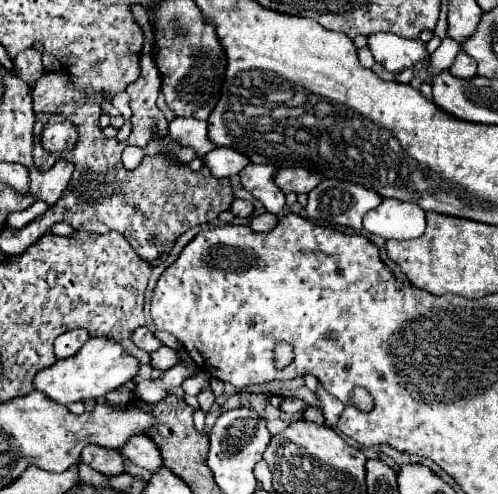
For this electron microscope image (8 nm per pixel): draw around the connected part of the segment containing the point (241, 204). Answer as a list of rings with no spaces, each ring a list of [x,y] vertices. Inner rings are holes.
[[[234,199],[232,207],[230,207],[230,211],[232,211],[236,217],[250,217],[252,209],[254,209],[252,203],[250,203],[250,201],[244,201],[244,199]]]

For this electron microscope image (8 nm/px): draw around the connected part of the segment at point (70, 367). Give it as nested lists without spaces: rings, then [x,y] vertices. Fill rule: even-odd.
[[[90,337],[86,341],[86,345],[78,351],[78,355],[56,361],[56,365],[50,369],[42,369],[34,377],[34,387],[40,389],[42,393],[46,393],[52,401],[56,401],[60,405],[68,405],[72,401],[104,397],[106,393],[132,381],[138,373],[138,367],[140,367],[140,363],[136,361],[136,357],[126,353],[118,341]]]

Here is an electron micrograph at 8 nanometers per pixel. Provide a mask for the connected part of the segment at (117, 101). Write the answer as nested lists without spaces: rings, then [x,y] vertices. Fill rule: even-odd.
[[[126,93],[114,95],[114,99],[112,99],[110,103],[124,115],[124,119],[130,119],[130,117],[132,117],[132,111],[130,111],[130,99],[128,99]]]

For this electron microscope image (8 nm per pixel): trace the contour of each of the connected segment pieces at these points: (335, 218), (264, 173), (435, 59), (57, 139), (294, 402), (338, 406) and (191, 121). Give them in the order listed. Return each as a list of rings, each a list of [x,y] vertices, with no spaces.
[[[322,179],[314,191],[308,193],[308,205],[306,205],[306,215],[312,221],[318,223],[330,223],[330,225],[344,225],[352,227],[356,231],[362,229],[362,217],[376,209],[382,203],[382,195],[374,195],[368,187],[358,187],[356,183],[346,183],[342,179]]]
[[[246,165],[239,173],[240,183],[246,191],[252,193],[254,199],[258,199],[268,213],[280,213],[284,209],[284,193],[274,183],[276,167],[270,165]]]
[[[446,37],[440,43],[440,47],[430,55],[430,61],[428,61],[428,73],[430,73],[430,77],[436,77],[438,73],[446,71],[454,63],[458,51],[460,51],[458,49],[458,43],[454,39]]]
[[[58,113],[50,115],[48,123],[44,125],[40,133],[40,143],[50,153],[62,153],[62,151],[74,149],[78,143],[78,133],[74,123],[70,123]]]
[[[284,397],[282,403],[280,403],[280,409],[282,409],[284,413],[290,413],[290,415],[294,415],[294,413],[302,413],[306,407],[308,407],[308,405],[306,405],[304,401],[300,401],[300,399],[292,399],[292,397]]]
[[[318,387],[318,401],[322,403],[322,411],[324,411],[324,419],[328,427],[336,427],[338,417],[342,413],[342,403],[334,399],[334,395],[326,393],[322,387]]]
[[[176,117],[170,125],[168,125],[168,137],[172,137],[176,143],[184,145],[184,147],[192,147],[198,157],[206,155],[202,151],[212,151],[214,143],[210,143],[208,139],[208,125],[206,121],[194,119],[194,117]]]

